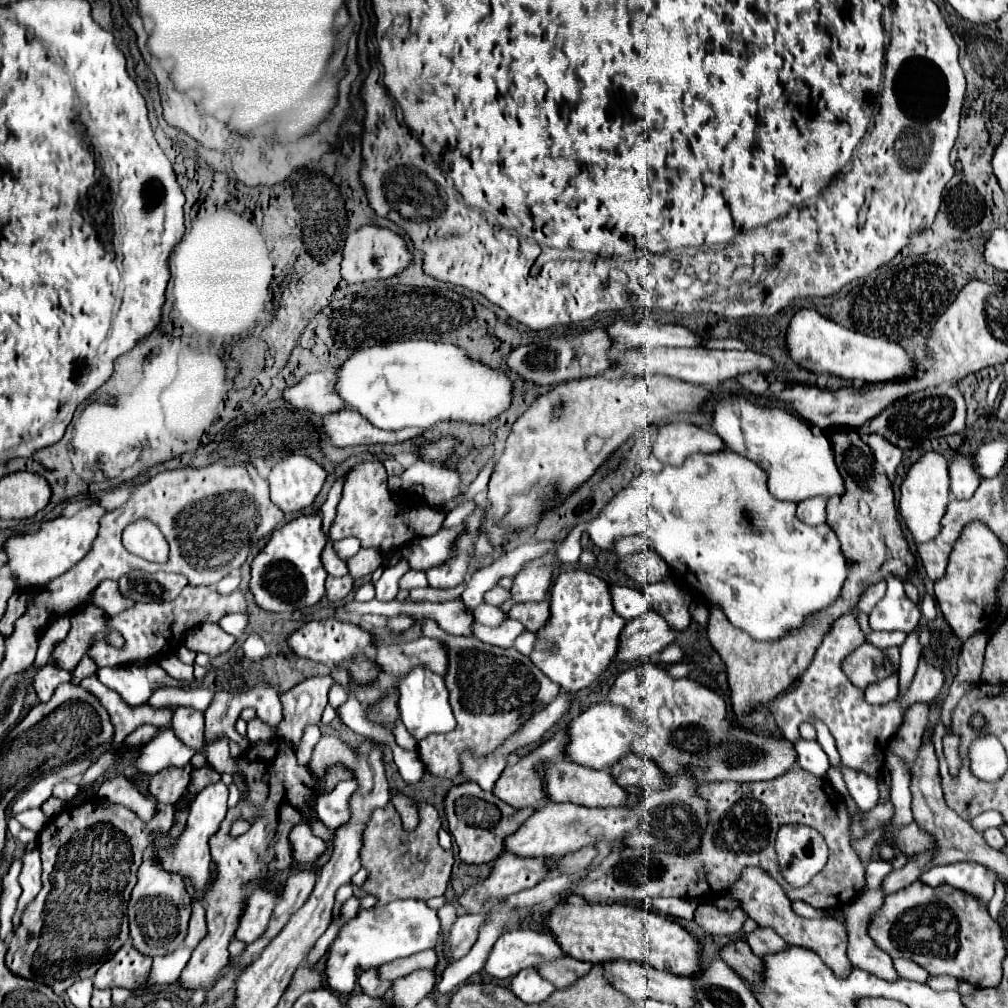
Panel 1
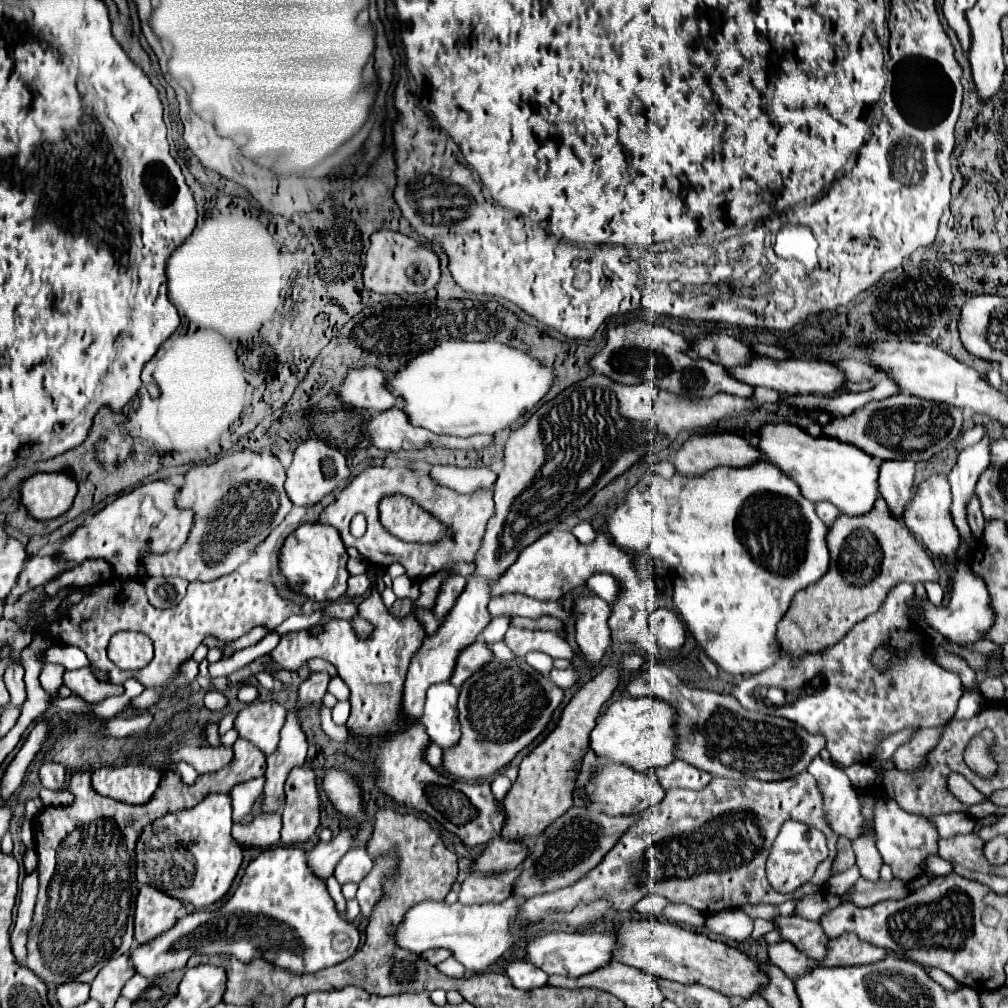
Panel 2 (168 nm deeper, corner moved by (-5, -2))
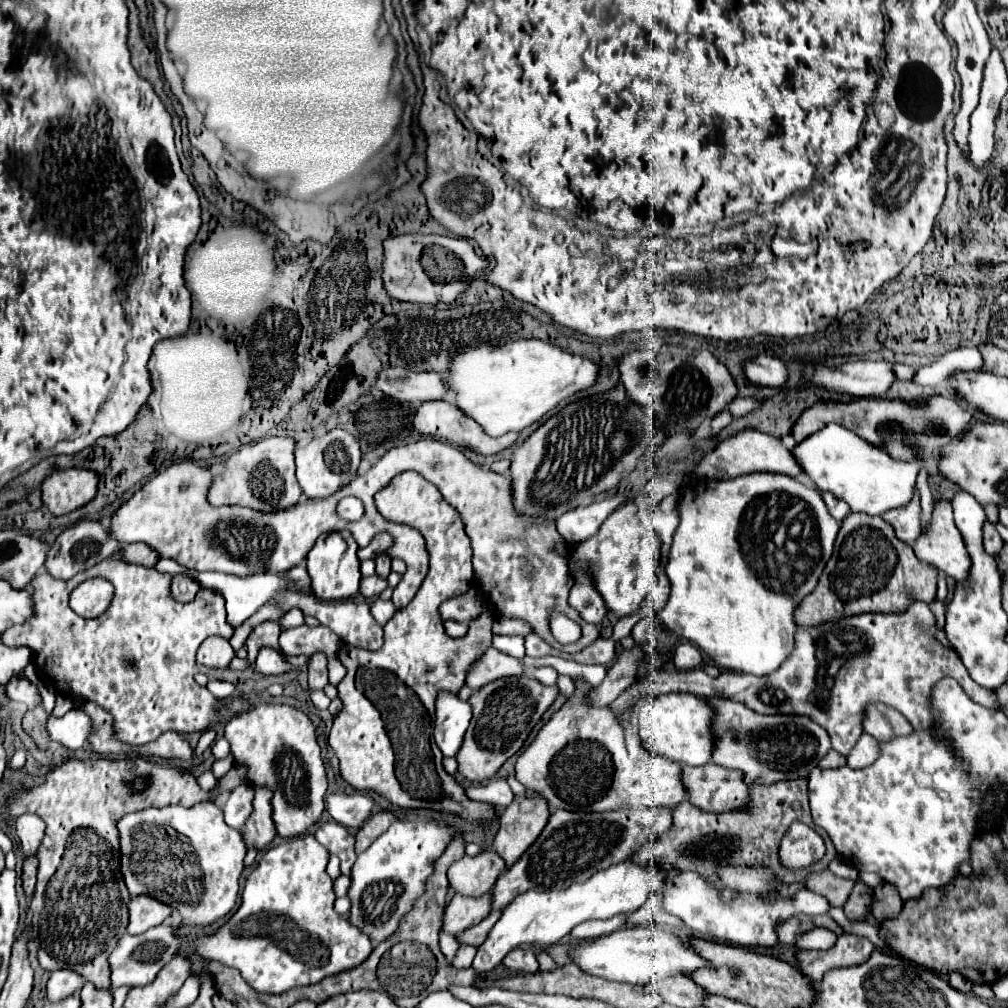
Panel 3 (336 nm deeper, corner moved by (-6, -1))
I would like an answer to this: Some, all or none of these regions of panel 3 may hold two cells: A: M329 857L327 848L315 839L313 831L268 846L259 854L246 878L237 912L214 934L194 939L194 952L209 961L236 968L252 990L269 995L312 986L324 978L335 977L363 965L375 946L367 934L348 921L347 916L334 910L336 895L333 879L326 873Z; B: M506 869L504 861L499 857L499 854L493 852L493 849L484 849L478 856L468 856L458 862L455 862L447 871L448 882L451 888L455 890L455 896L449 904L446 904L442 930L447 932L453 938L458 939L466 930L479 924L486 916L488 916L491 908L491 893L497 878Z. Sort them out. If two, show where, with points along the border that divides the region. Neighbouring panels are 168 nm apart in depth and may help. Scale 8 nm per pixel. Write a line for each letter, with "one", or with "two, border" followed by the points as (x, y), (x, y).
A: one
B: two, border (455, 893), (474, 897), (483, 893), (489, 893)

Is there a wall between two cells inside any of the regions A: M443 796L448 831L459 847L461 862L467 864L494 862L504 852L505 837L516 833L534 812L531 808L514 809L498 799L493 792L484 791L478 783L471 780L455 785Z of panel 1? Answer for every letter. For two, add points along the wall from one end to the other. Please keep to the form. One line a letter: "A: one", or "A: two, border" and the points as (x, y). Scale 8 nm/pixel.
A: one

